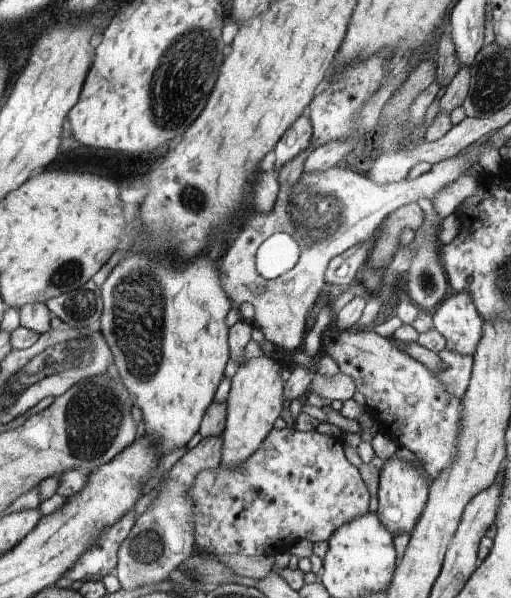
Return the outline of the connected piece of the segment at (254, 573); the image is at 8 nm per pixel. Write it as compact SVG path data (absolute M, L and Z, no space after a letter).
M220 555L218 559L224 566L228 566L234 574L257 580L268 576L274 566L274 559L267 555Z

